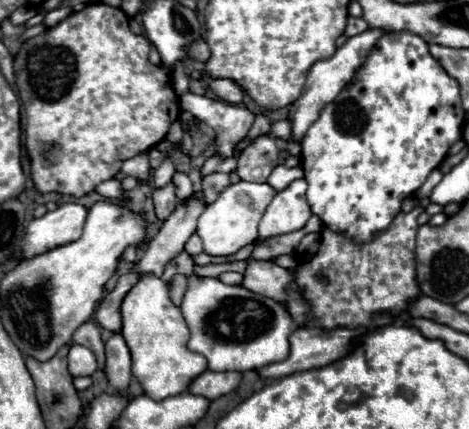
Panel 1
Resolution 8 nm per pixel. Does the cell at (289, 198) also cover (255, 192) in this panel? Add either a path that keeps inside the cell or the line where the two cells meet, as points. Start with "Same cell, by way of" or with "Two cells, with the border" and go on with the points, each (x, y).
Two cells, with the border (259, 242), (259, 222), (261, 221), (263, 214), (265, 214), (267, 206), (269, 206), (269, 204), (273, 201), (273, 198), (277, 195), (278, 191)

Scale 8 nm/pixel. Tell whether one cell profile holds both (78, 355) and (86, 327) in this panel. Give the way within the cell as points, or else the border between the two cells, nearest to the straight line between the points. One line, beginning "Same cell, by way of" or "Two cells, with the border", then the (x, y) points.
Two cells, with the border (72, 343), (82, 344), (83, 346), (90, 348), (95, 353), (98, 362), (98, 369)

